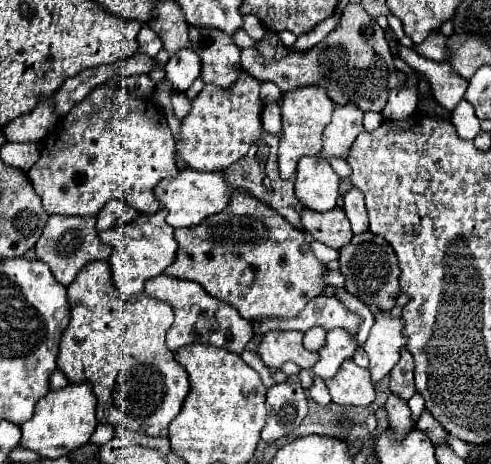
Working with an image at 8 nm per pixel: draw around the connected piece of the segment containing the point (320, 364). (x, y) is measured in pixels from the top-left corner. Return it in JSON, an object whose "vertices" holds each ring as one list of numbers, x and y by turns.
{"vertices":[[334,328,328,332,326,338,328,338,326,348,322,348,322,352,318,352,320,360,312,366,312,372,324,380,332,378,336,374,336,370,340,368,340,364,344,360,352,358,354,352,358,350,358,340,348,330]]}

